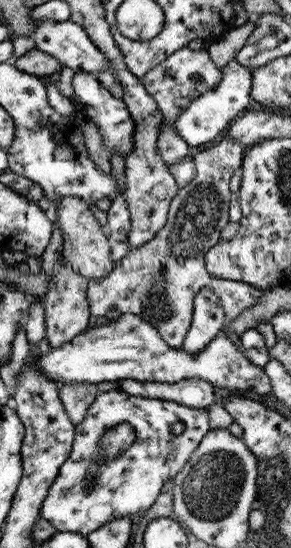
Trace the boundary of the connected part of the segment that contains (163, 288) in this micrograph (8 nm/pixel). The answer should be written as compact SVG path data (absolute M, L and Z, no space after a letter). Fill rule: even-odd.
M223 135L212 145L193 152L191 156L197 168L196 176L179 188L176 196L171 200L167 225L160 229L151 241L137 249L129 250L121 260L115 262L109 275L100 277L100 280L89 279L86 289L90 313L95 317L107 315L113 307L122 314L134 313L147 323L156 325L163 341L176 349L183 346L192 322L194 299L202 289L211 289L218 295L227 323L239 317L241 313L247 311L247 308L255 305L265 292L254 285L244 284L243 281L216 278L206 270L204 262L204 255L208 249L211 249L211 246L222 239L221 230L230 222L229 205L232 192L229 190L229 180L234 171L242 167L243 146L233 138Z

